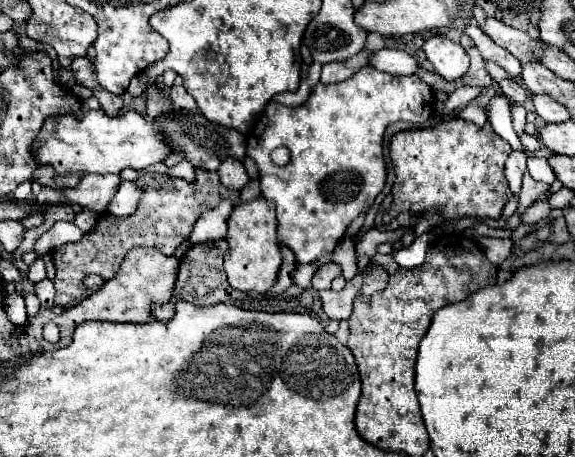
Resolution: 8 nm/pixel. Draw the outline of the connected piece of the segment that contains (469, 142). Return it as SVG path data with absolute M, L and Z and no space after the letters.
M458 117L440 121L430 129L396 133L390 141L390 157L396 175L392 185L394 201L384 215L384 221L390 223L390 219L404 211L416 215L442 211L446 221L460 217L498 219L502 207L512 197L504 177L504 163L510 153L512 147L494 135L490 125L478 127Z

